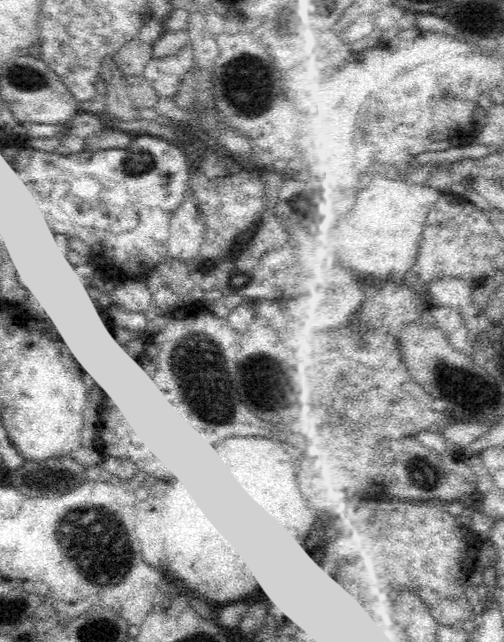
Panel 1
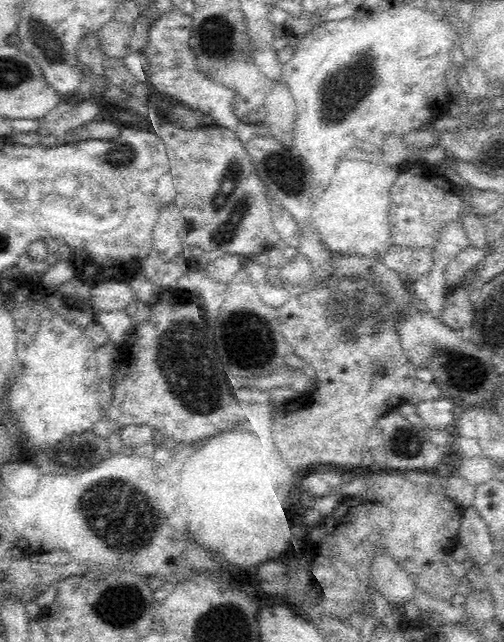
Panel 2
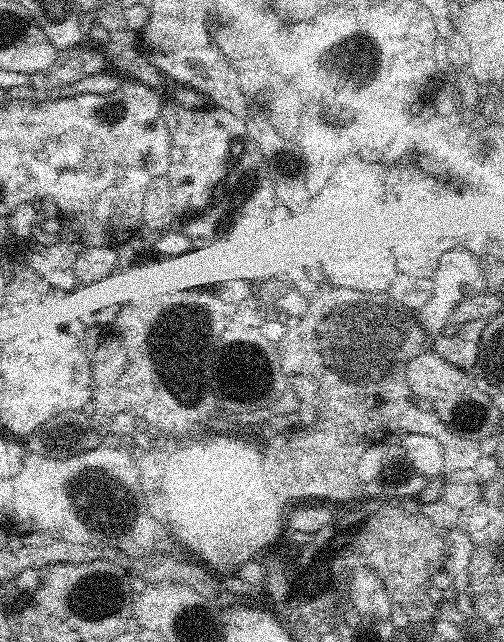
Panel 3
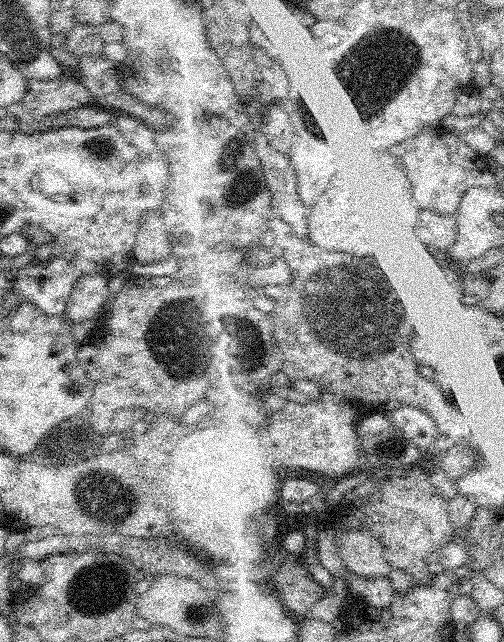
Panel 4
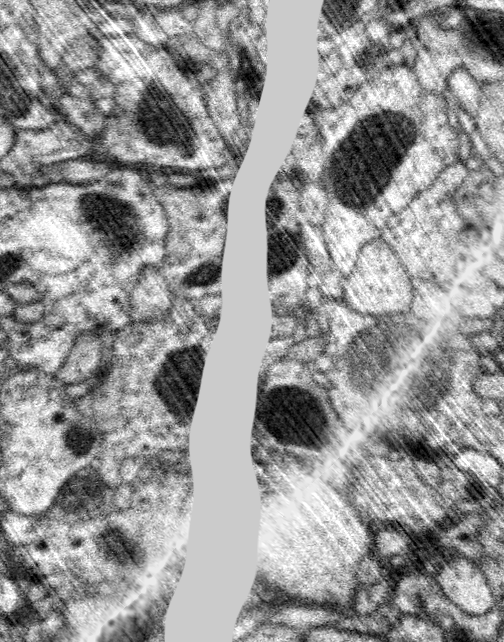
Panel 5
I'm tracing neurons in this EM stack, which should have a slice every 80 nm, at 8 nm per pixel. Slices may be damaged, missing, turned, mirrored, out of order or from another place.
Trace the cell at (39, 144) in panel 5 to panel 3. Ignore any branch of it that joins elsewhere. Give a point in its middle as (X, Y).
(75, 65)

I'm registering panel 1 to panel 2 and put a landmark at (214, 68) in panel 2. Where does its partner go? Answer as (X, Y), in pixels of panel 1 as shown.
(242, 111)

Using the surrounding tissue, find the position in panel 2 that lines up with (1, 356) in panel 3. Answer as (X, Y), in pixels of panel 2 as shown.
(14, 385)

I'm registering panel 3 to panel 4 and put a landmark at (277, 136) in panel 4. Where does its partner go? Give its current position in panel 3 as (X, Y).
(283, 130)

